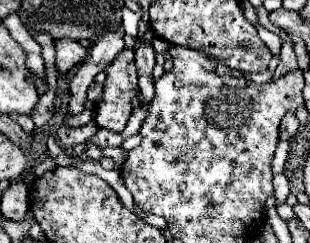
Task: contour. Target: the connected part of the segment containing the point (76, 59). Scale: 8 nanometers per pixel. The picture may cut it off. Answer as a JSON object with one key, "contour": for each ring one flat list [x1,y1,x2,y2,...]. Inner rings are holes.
{"contour":[[68,38,54,40,54,46,56,46,56,68,62,74,72,70,76,64,80,64,88,54,86,48,82,48,76,40,68,40]]}

